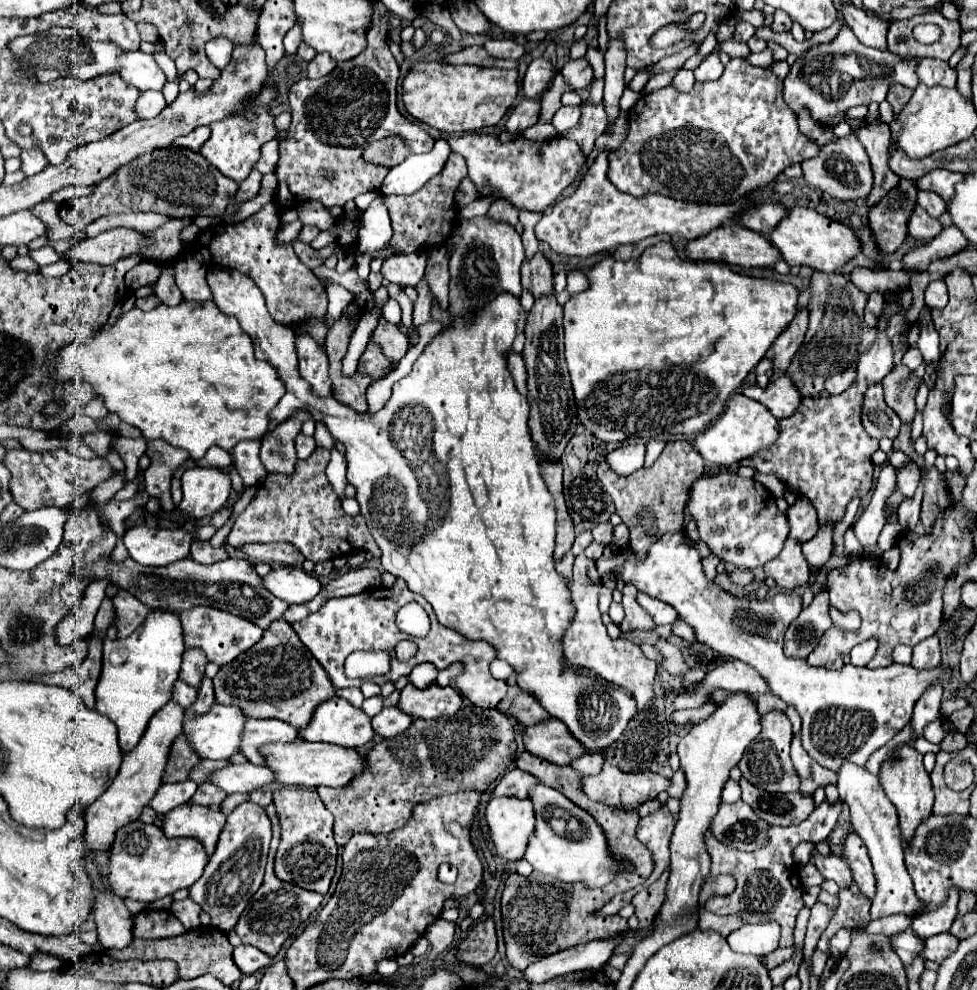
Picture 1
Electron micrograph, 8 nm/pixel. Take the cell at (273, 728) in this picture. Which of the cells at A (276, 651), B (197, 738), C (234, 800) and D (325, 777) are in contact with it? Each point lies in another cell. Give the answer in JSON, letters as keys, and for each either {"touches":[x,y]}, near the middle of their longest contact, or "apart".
{"A":{"touches":[276,719]},"B":{"touches":[241,734]},"C":"apart","D":{"touches":[272,742]}}

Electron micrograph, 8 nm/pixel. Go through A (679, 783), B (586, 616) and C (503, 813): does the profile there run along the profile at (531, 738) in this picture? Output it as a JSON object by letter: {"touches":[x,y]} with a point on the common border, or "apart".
{"A":"apart","B":"apart","C":"apart"}

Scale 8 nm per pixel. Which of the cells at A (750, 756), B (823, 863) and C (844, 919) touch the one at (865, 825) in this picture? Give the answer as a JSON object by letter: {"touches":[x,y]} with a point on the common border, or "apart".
{"A":"apart","B":"apart","C":{"touches":[869,910]}}

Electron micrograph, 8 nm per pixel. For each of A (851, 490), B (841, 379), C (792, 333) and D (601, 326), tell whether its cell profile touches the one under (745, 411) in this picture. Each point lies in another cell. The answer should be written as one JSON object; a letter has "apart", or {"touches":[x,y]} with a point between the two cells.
{"A":{"touches":[766,447]},"B":"apart","C":"apart","D":{"touches":[718,417]}}

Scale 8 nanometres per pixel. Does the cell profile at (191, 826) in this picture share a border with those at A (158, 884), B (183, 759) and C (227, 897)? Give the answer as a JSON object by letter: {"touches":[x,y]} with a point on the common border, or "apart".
{"A":{"touches":[186,836]},"B":"apart","C":{"touches":[219,836]}}

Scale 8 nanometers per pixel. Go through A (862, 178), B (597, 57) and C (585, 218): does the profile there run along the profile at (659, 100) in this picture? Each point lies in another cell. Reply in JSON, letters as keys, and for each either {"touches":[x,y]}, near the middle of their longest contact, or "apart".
{"A":{"touches":[813,156]},"B":"apart","C":{"touches":[659,193]}}

